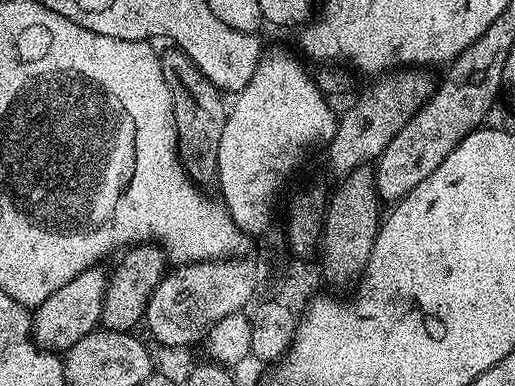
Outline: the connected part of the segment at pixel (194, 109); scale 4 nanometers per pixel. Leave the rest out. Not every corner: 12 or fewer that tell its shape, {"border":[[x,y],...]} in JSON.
{"border":[[183,50],[159,54],[176,148],[193,182],[216,175],[228,109]]}

